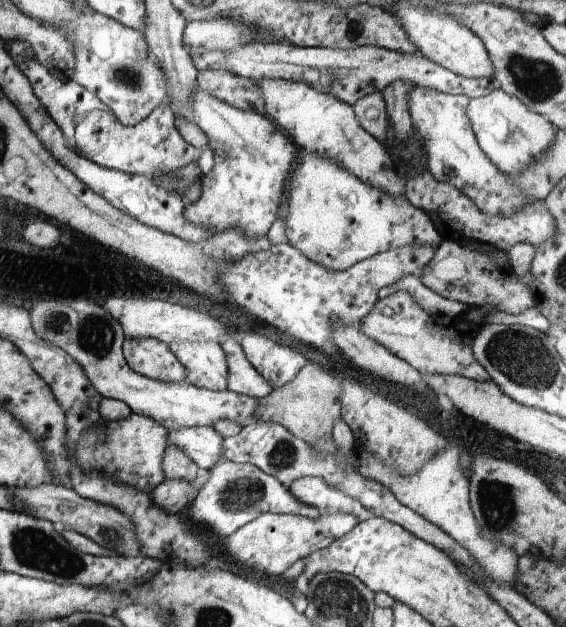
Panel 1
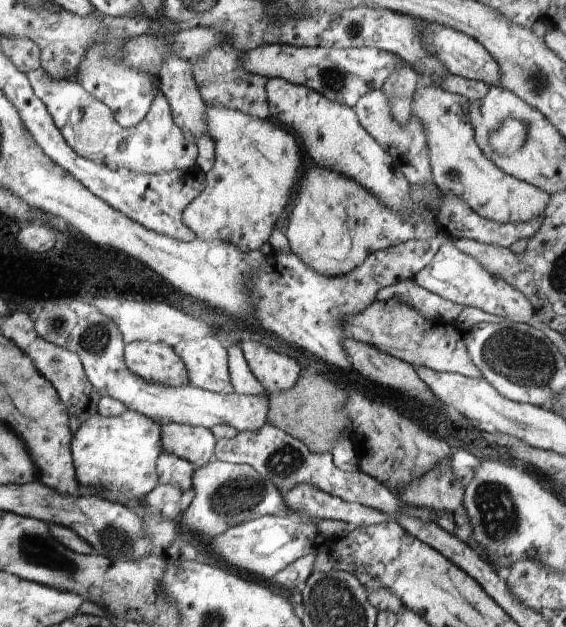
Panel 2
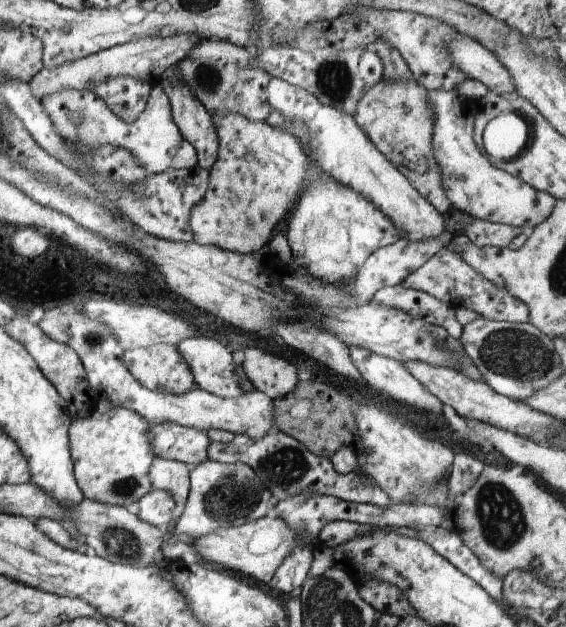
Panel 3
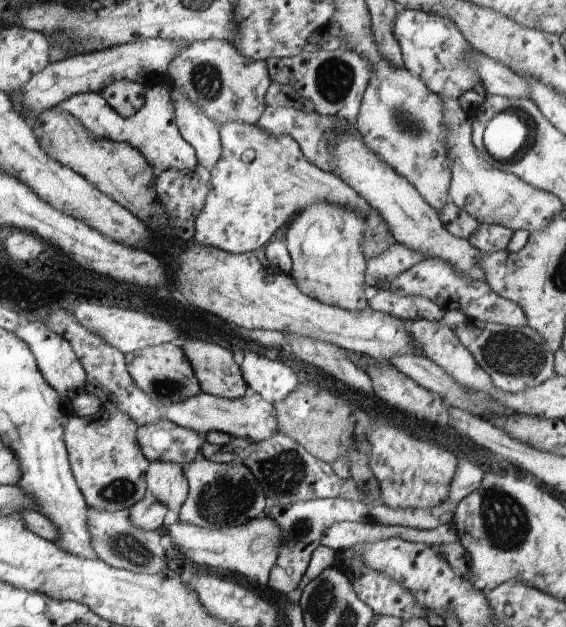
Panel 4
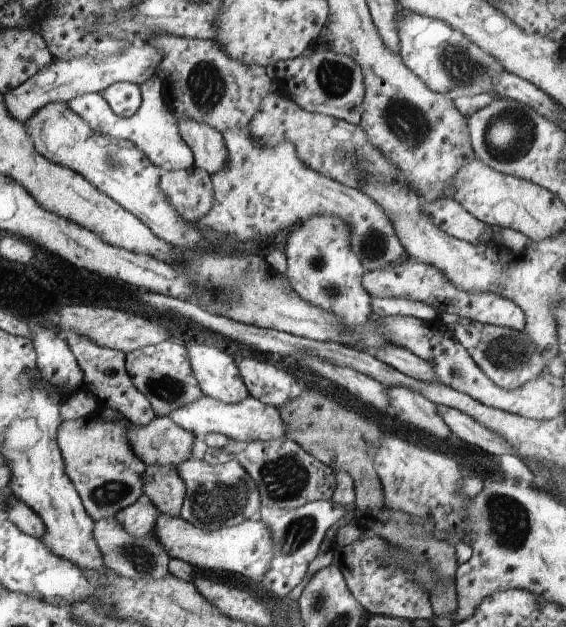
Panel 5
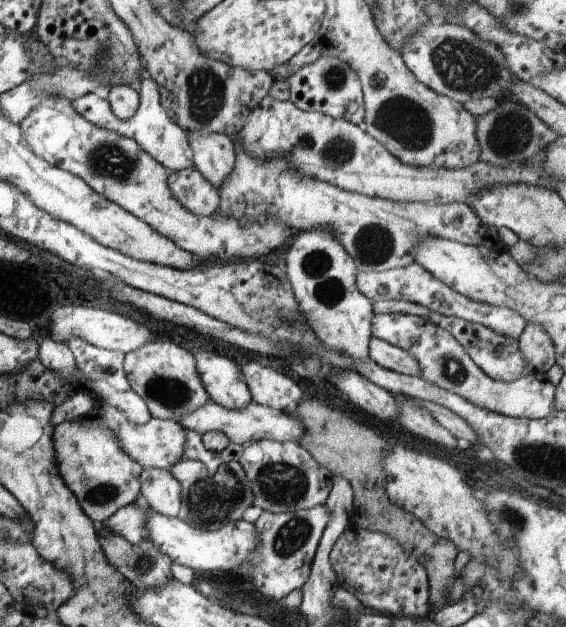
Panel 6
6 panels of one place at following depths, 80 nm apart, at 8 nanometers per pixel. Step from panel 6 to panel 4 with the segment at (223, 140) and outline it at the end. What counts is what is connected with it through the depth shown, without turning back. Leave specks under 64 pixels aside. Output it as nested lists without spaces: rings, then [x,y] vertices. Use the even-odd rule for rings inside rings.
[[[169,90],[174,121],[181,138],[194,150],[196,164],[210,171],[219,160],[221,147],[218,127],[182,94]]]

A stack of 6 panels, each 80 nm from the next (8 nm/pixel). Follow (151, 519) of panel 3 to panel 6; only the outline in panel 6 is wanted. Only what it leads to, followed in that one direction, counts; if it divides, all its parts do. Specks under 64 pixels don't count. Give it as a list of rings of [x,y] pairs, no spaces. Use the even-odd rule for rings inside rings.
[[[136,503],[129,504],[111,514],[107,520],[99,524],[100,529],[123,536],[129,544],[135,546],[145,539],[145,510]]]

